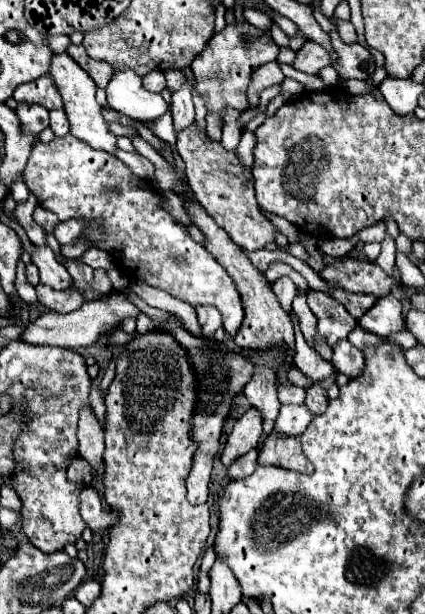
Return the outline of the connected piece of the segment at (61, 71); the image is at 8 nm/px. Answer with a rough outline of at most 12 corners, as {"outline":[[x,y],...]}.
{"outline":[[64,52],[52,58],[50,76],[64,98],[70,132],[116,154],[96,102],[96,84]]}

